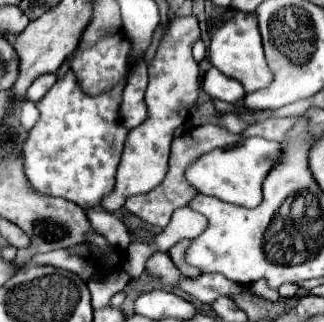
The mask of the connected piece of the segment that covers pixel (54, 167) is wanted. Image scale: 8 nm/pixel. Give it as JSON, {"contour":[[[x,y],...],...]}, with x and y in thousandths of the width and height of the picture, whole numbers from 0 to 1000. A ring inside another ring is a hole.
{"contour":[[[207,224],[182,236],[133,311],[108,323],[127,360],[96,398],[71,466],[77,540],[114,596],[207,615],[256,652],[312,640],[318,609],[355,578],[355,528],[392,422],[392,398],[380,398],[361,366],[380,267],[386,261],[367,261],[306,298],[269,298],[244,273],[231,230]]]}

